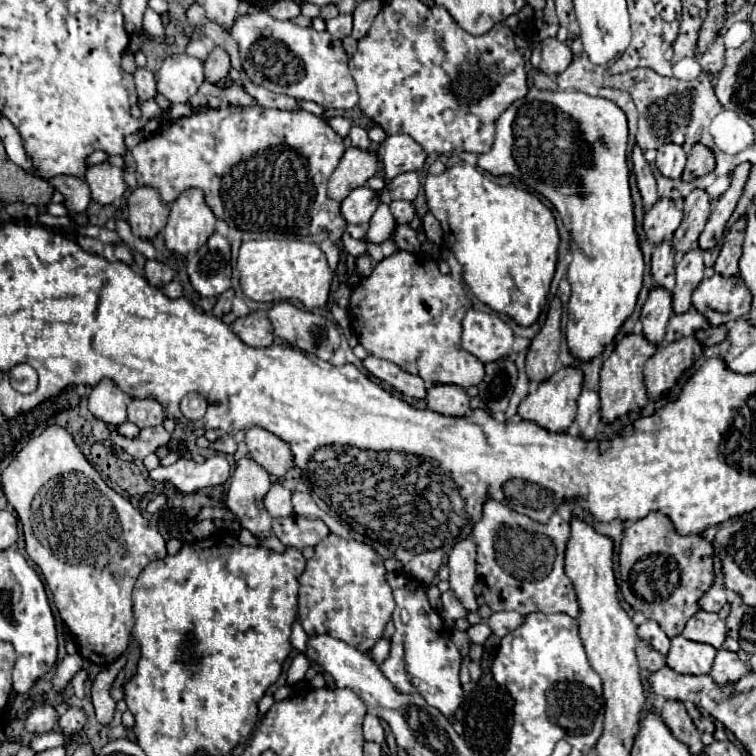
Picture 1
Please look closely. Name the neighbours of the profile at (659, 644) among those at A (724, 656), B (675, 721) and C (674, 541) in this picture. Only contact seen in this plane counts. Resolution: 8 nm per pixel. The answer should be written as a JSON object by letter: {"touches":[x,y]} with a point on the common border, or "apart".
{"A":"apart","B":"apart","C":{"touches":[659,625]}}

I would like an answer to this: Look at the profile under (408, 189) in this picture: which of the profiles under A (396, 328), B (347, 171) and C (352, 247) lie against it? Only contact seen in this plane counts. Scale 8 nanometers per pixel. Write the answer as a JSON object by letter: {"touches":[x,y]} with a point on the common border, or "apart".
{"A":"apart","B":"apart","C":"apart"}

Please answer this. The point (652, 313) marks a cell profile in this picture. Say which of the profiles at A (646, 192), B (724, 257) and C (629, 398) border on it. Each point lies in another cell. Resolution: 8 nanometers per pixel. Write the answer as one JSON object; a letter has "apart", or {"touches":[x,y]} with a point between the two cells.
{"A":"apart","B":"apart","C":{"touches":[648,340]}}

